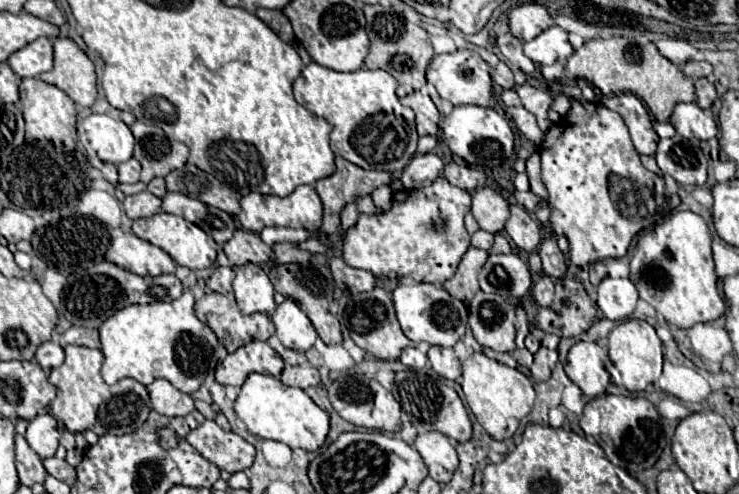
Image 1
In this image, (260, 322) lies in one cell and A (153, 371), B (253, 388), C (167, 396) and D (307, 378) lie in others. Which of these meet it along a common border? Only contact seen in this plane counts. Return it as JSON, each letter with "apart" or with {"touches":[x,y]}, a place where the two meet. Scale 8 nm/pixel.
{"A":{"touches":[205,323]},"B":"apart","C":"apart","D":"apart"}

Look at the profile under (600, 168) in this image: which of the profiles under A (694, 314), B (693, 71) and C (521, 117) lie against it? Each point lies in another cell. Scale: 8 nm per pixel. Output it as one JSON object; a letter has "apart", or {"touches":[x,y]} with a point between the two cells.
{"A":{"touches":[653,227]},"B":"apart","C":{"touches":[543,139]}}

